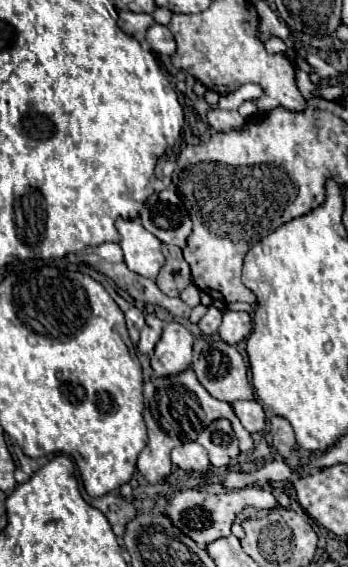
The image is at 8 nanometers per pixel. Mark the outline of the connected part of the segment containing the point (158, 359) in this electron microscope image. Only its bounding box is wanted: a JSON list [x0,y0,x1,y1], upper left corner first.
[151,322,193,376]

